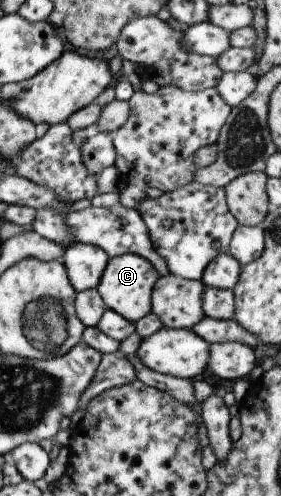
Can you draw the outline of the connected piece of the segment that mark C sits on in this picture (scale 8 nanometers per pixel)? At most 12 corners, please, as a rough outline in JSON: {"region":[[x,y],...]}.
{"region":[[108,259],[95,289],[134,324],[150,312],[158,277],[146,259]]}

